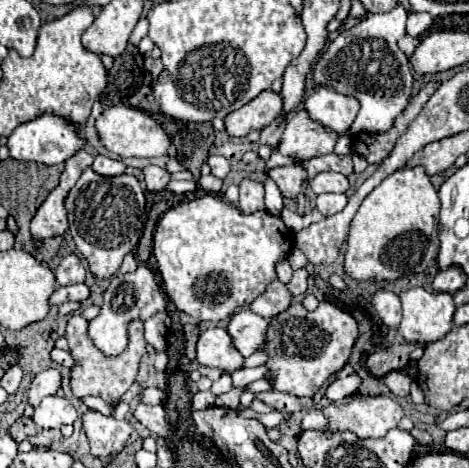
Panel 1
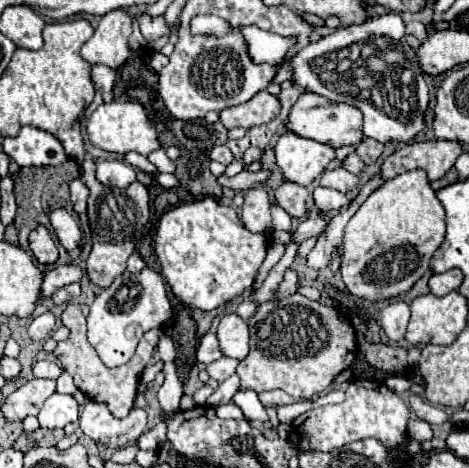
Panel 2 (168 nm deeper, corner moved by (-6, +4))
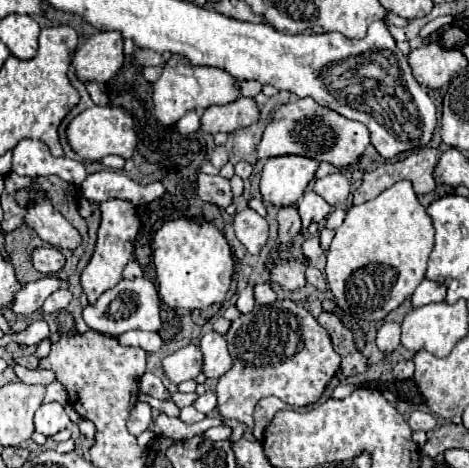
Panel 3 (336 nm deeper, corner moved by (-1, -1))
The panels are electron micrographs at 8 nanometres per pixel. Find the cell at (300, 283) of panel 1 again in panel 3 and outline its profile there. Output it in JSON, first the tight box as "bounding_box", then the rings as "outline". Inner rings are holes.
{"bounding_box":[255,283,277,305],"outline":[[[269,283],[255,285],[255,303],[265,305],[265,303],[273,303],[275,299],[277,299],[277,293],[273,291],[273,287]]]}

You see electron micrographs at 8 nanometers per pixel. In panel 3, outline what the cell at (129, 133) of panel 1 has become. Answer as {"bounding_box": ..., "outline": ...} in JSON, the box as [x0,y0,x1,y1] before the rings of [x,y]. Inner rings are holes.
{"bounding_box":[67,107,137,161],"outline":[[[91,107],[79,113],[67,127],[67,139],[83,159],[99,161],[105,155],[121,155],[129,159],[137,153],[137,131],[133,117],[123,107]]]}

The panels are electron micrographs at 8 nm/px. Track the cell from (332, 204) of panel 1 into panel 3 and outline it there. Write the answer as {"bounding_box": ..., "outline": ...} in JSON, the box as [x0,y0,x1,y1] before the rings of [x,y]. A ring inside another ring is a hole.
{"bounding_box":[297,191,333,227],"outline":[[[307,191],[301,199],[301,203],[297,205],[297,209],[299,209],[299,215],[301,215],[303,227],[309,227],[313,221],[315,223],[325,221],[327,215],[333,211],[333,207],[321,195],[317,195],[315,191]]]}

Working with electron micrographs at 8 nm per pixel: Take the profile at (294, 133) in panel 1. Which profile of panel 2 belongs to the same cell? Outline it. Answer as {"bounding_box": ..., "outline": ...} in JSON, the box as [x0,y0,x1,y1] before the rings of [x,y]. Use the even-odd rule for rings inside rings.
{"bounding_box":[274,132,336,186],"outline":[[[290,132],[282,134],[274,148],[276,166],[280,168],[282,178],[300,186],[310,186],[326,170],[334,152],[336,150],[326,144]]]}

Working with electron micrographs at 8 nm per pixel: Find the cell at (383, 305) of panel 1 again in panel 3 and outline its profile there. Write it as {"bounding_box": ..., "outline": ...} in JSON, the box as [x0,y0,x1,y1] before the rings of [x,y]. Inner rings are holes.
{"bounding_box":[377,321,401,353],"outline":[[[397,321],[383,323],[377,331],[377,347],[383,353],[393,353],[399,347],[399,337],[401,337],[401,325]]]}

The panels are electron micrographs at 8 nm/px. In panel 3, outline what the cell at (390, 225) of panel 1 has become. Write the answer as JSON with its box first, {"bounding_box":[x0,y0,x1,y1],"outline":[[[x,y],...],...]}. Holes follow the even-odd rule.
{"bounding_box":[325,179,433,321],"outline":[[[407,179],[363,205],[353,205],[327,253],[325,275],[337,305],[367,321],[383,319],[425,279],[433,235],[433,221]]]}

